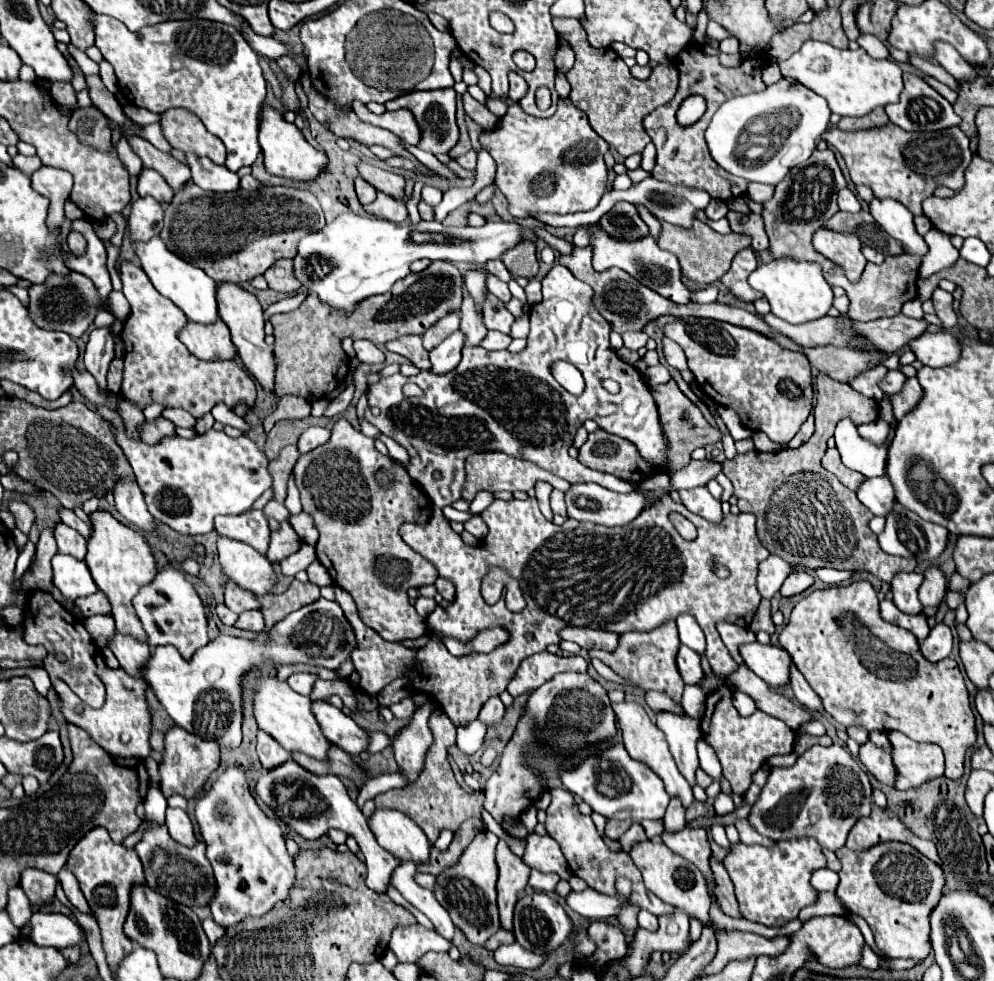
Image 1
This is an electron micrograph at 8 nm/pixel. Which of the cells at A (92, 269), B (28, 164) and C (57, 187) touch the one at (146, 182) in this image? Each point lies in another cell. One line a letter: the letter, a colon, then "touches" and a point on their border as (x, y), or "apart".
A: apart
B: apart
C: apart

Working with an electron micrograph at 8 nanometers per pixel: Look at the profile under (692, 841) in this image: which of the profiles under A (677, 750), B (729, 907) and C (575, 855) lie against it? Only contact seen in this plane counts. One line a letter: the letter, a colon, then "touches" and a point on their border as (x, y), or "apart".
A: apart
B: touches (711, 872)
C: apart

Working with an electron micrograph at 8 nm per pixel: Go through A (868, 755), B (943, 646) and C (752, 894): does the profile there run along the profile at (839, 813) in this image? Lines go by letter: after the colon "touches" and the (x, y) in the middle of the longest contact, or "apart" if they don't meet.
A: touches (863, 767)
B: apart
C: touches (801, 837)

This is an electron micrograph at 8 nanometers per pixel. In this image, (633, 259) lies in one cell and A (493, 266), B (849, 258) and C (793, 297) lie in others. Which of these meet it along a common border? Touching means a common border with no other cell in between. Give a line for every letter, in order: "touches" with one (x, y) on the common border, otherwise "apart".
A: apart
B: apart
C: apart

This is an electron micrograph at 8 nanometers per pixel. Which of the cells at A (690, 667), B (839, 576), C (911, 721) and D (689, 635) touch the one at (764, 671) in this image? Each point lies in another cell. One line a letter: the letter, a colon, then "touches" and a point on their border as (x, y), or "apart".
A: apart
B: apart
C: touches (788, 653)
D: apart

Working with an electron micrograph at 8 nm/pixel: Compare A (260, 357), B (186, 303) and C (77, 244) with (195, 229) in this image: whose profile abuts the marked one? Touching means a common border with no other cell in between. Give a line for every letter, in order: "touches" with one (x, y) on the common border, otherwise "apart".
A: touches (231, 282)
B: touches (186, 260)
C: apart

